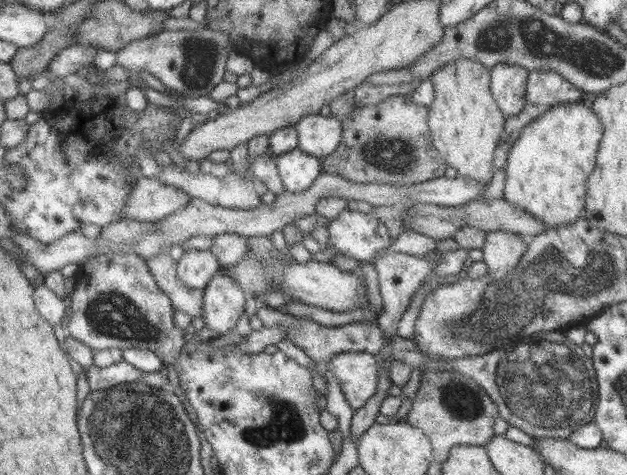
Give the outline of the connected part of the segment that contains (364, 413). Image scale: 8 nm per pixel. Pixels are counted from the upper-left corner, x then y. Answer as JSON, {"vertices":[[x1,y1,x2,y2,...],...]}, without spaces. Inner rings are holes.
{"vertices":[[379,368,379,381,377,391,372,395,372,398,365,402,365,405,358,410,352,418,351,437,358,441,365,432,375,424,376,417,380,414,382,401,388,396,387,390,391,386,388,370]]}

